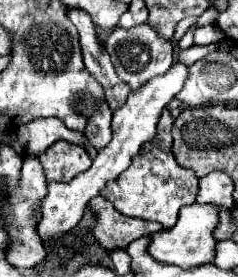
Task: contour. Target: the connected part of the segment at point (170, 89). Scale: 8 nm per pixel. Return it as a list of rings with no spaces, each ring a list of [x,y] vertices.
[[[175,62],[169,68],[169,74],[163,74],[161,78],[153,78],[153,80],[145,82],[145,86],[141,86],[139,90],[133,90],[129,94],[125,106],[121,110],[113,112],[113,120],[111,120],[113,140],[109,142],[109,146],[105,146],[103,150],[97,152],[97,156],[93,158],[91,168],[87,172],[75,176],[67,184],[49,182],[49,194],[41,204],[43,218],[41,218],[39,226],[37,226],[37,232],[39,232],[39,236],[43,240],[57,240],[65,232],[73,230],[77,226],[77,222],[83,218],[89,200],[95,198],[105,188],[107,182],[117,180],[117,174],[121,174],[123,170],[129,168],[131,158],[141,150],[141,146],[145,142],[153,140],[159,114],[173,100],[173,96],[183,88],[183,84],[187,80],[187,72],[189,72],[189,68],[183,62]]]

